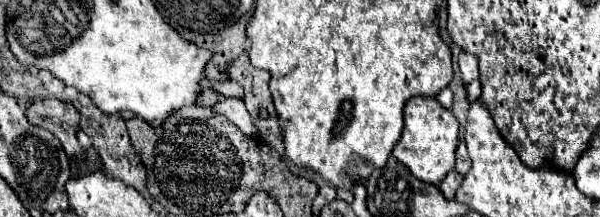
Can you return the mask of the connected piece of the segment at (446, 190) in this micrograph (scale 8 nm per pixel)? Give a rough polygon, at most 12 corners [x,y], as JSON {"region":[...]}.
{"region":[[457,171],[441,181],[439,189],[445,199],[455,199],[455,191],[463,183]]}

